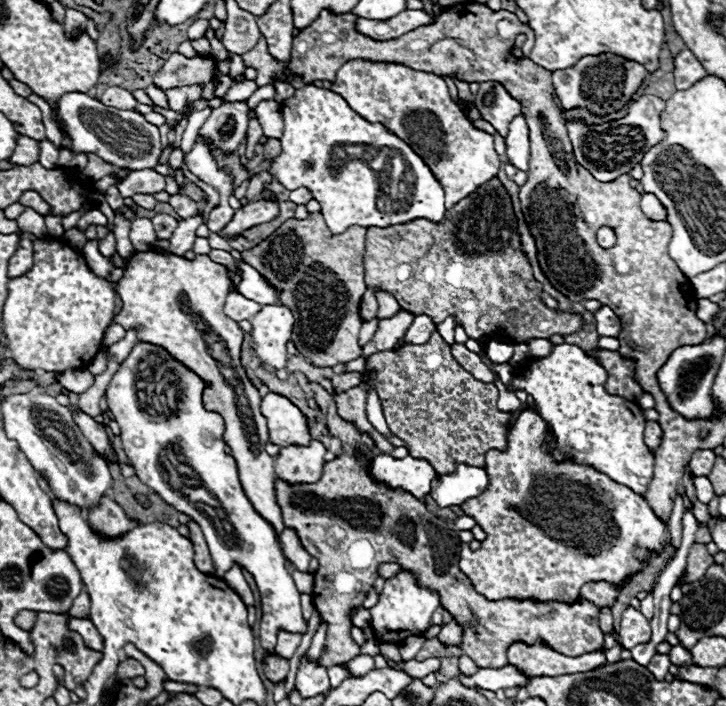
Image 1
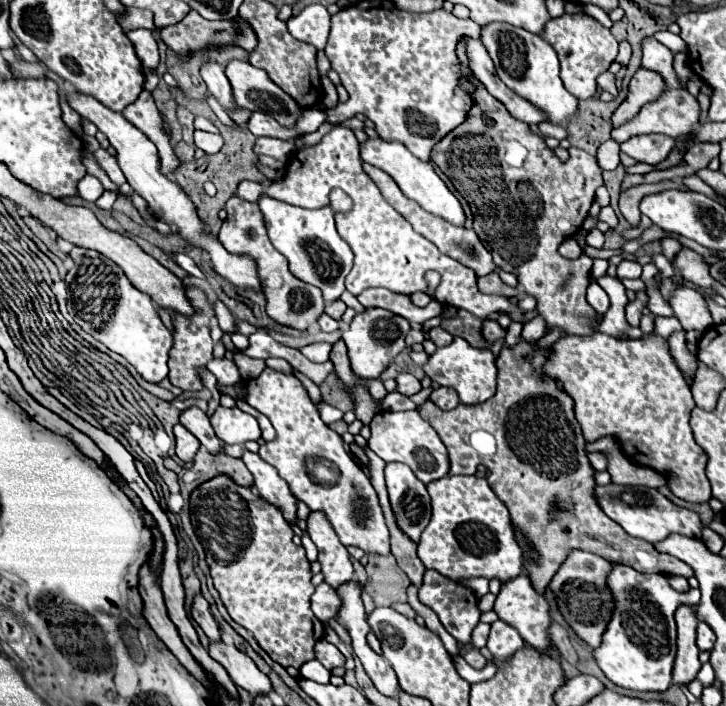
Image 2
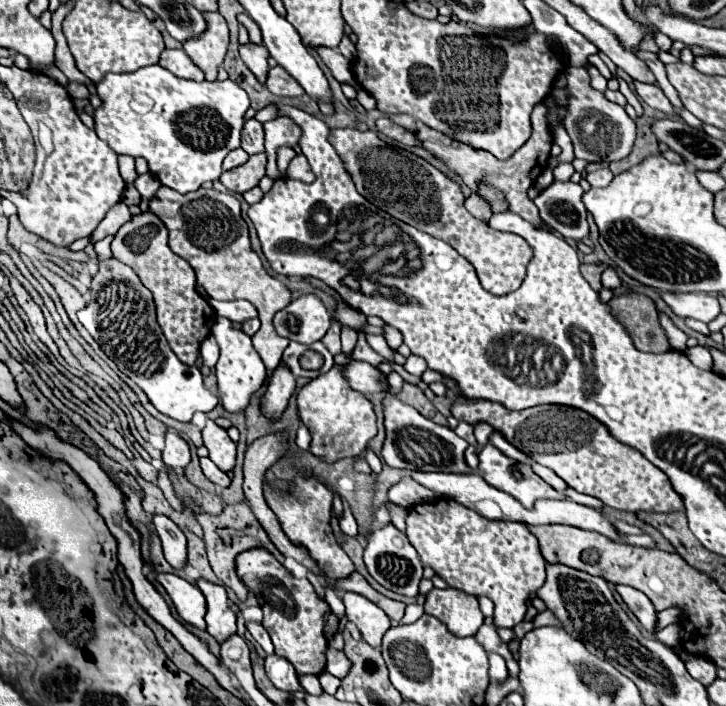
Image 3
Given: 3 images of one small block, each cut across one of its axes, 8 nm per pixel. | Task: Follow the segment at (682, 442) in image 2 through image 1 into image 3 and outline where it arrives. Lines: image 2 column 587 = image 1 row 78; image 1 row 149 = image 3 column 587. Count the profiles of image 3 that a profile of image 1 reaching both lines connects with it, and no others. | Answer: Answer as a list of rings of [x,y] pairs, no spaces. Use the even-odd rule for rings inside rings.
[[[478,400],[478,402],[454,402],[452,414],[458,420],[470,424],[488,422],[500,430],[516,448],[532,456],[538,464],[552,468],[566,480],[568,486],[582,494],[590,494],[602,500],[606,506],[628,512],[680,512],[682,496],[674,492],[666,474],[650,464],[636,448],[622,444],[606,432],[606,426],[580,408],[566,408],[558,404],[542,404],[526,408],[522,412],[502,408],[502,404]]]

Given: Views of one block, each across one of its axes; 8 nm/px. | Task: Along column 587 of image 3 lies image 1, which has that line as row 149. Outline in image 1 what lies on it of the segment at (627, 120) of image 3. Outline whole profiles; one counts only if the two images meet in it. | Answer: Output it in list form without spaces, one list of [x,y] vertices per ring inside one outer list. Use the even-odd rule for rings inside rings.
[[[68,92],[58,100],[58,108],[52,110],[54,122],[62,122],[62,132],[70,138],[72,152],[92,152],[116,168],[142,170],[154,168],[160,160],[162,144],[160,132],[154,124],[148,124],[142,114],[134,110],[108,108],[100,100],[82,92]]]

